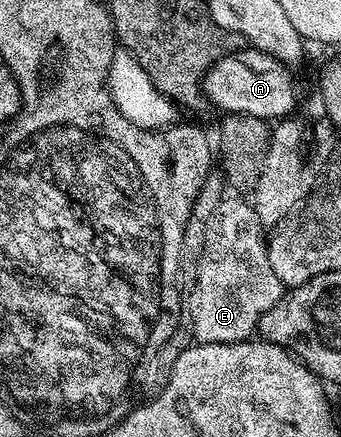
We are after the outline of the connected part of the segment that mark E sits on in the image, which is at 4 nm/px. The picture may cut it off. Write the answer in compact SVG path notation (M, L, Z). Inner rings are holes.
M240 196L222 197L219 207L211 211L205 241L199 250L201 266L197 269L197 282L187 293L188 324L192 340L199 345L252 338L262 315L283 300L281 280L271 268L266 230L259 223L252 204L237 197Z

